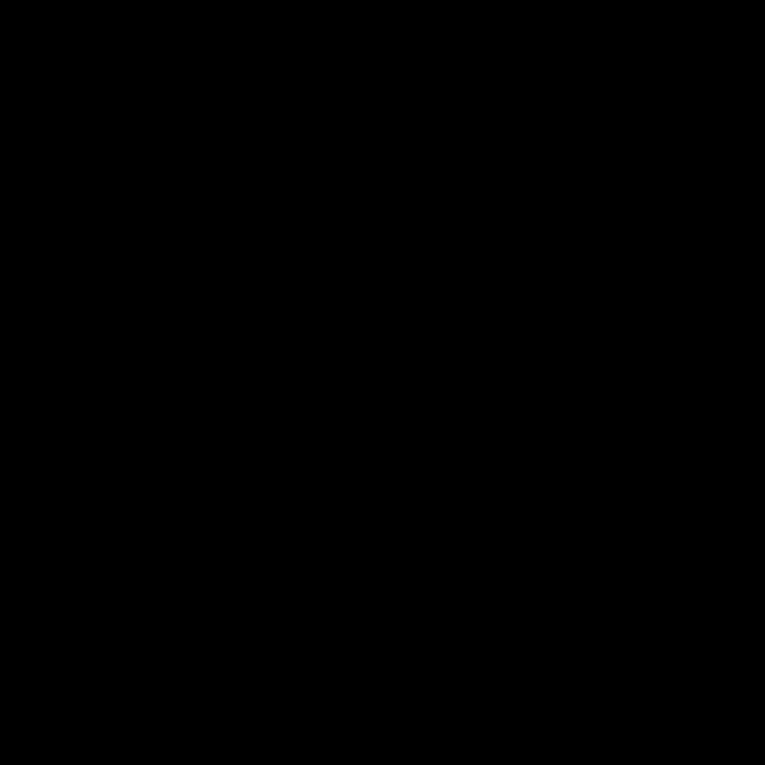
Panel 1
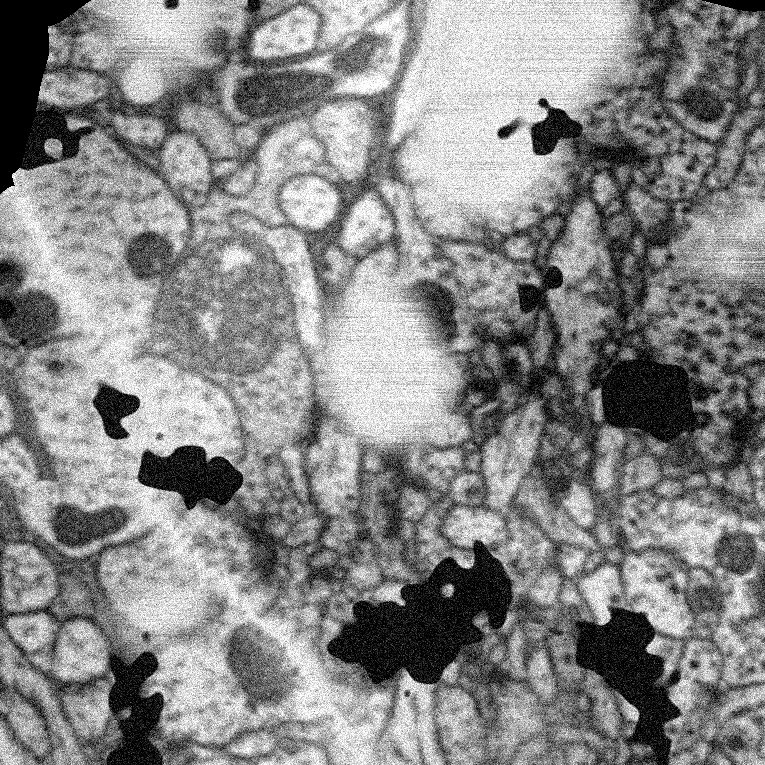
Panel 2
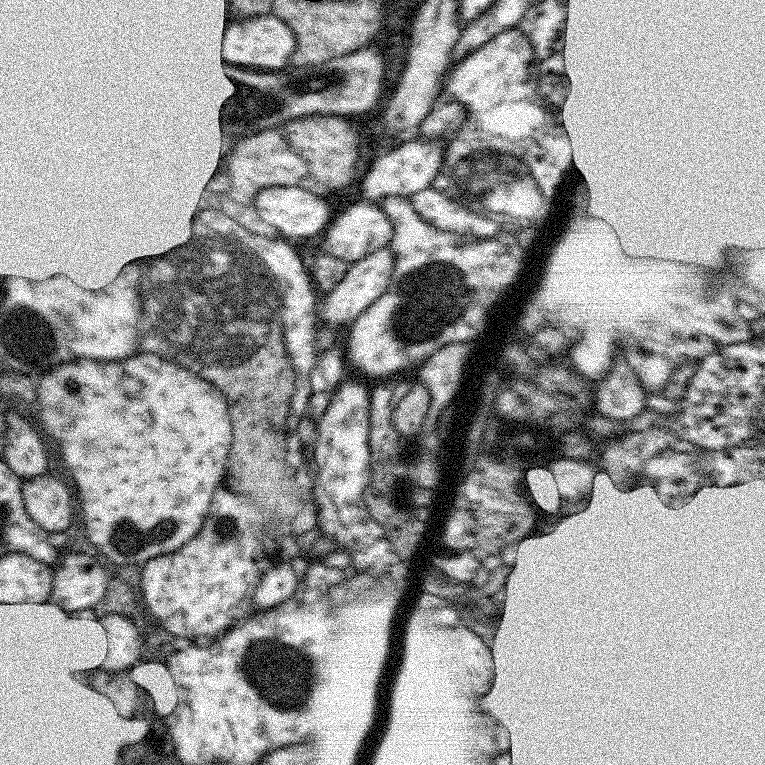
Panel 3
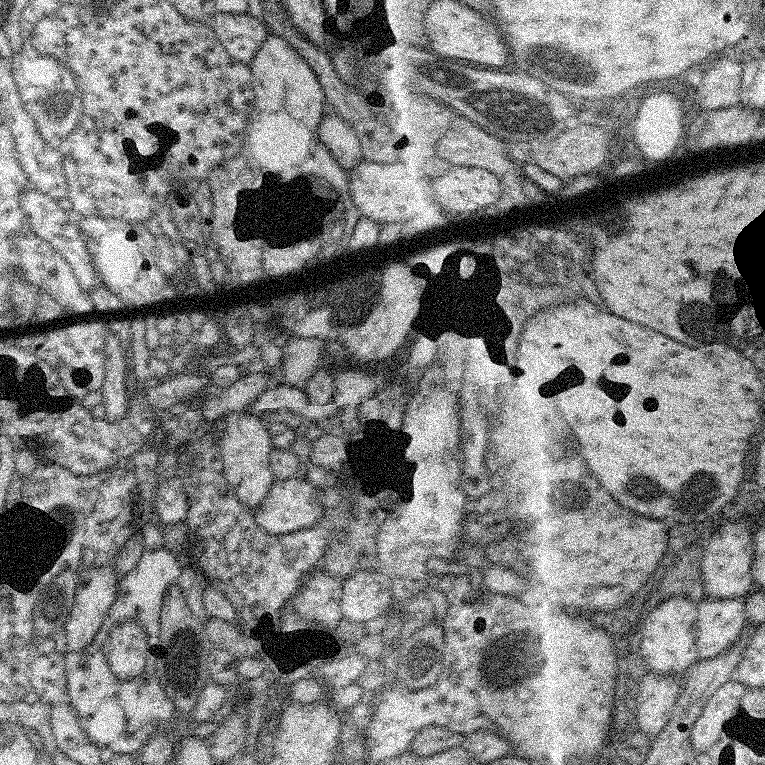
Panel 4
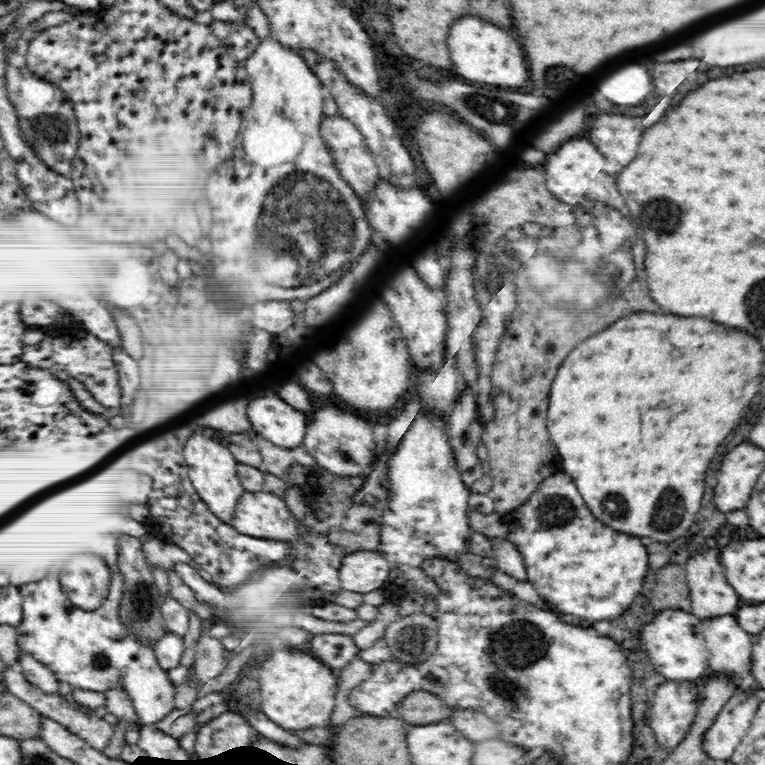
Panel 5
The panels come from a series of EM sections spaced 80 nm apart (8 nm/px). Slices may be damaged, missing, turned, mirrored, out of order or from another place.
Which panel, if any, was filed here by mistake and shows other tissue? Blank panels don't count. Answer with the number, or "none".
none

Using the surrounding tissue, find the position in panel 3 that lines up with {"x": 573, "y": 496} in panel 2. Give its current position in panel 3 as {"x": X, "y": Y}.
{"x": 558, "y": 468}

